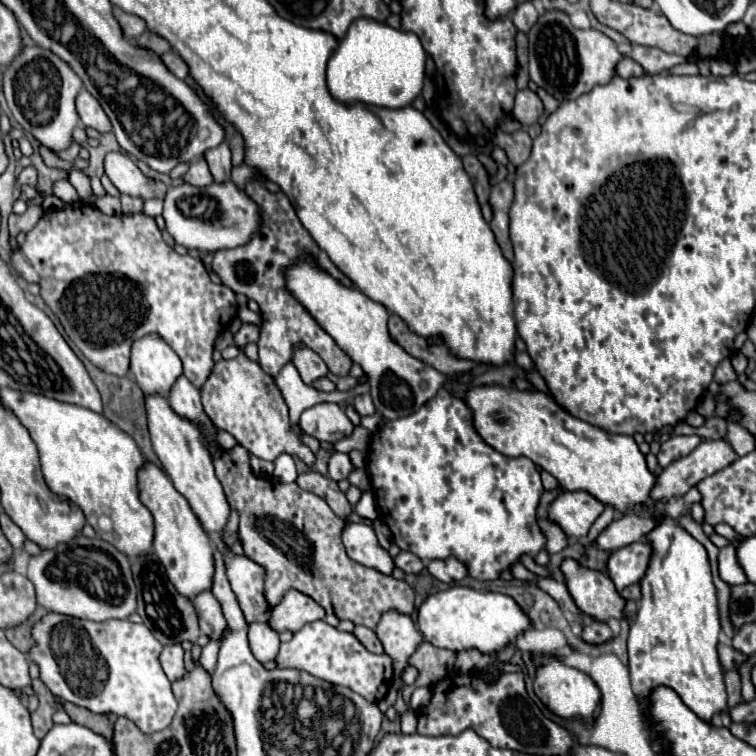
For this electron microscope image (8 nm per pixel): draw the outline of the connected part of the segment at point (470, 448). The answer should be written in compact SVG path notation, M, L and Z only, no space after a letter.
M442 388L418 412L386 420L372 436L368 448L368 472L372 492L378 498L380 520L390 528L400 550L416 554L422 562L456 558L466 564L468 576L496 580L500 572L512 570L520 556L536 556L546 546L546 534L538 526L536 508L544 492L536 464L526 458L508 458L490 448L472 426L472 412L450 390Z

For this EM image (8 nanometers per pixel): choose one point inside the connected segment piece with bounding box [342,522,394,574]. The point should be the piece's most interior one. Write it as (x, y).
(360, 541)

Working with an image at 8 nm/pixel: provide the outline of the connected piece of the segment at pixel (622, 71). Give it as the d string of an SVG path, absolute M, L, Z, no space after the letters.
M622 58L618 64L616 64L616 74L620 78L632 78L632 76L642 76L644 70L640 64L632 62L630 58Z

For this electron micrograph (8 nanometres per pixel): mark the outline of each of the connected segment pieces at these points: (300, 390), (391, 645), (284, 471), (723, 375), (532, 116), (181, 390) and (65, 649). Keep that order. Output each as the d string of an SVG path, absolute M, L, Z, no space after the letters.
M286 364L278 376L276 376L276 384L278 388L282 390L282 396L288 404L288 414L290 414L290 428L296 430L298 426L298 418L302 414L302 410L314 406L314 404L320 404L320 402L336 402L341 407L346 403L352 401L352 399L364 393L369 393L370 386L368 382L358 385L354 389L342 392L322 392L322 390L316 390L312 386L306 386L302 382L302 378L298 376L298 370L294 364Z
M388 610L382 614L374 632L380 638L384 652L394 660L394 684L402 686L400 674L408 658L414 654L416 646L422 642L412 618L398 610Z
M280 454L276 460L274 460L274 478L284 482L284 484L290 484L296 480L296 464L294 464L294 458L290 454Z
M728 358L724 362L720 362L720 366L716 368L714 380L716 382L732 382L732 380L738 380L738 374L734 372L734 368L732 368L732 364L730 364Z
M524 88L524 90L518 90L516 94L516 104L514 104L514 118L524 124L524 126L530 126L534 122L538 122L538 118L542 116L544 112L544 106L542 106L542 100L538 98L536 92L532 92L530 88Z
M184 374L170 388L168 402L170 402L170 406L174 408L176 414L180 414L180 416L184 416L184 418L188 418L192 422L200 420L200 422L204 422L208 426L208 430L214 430L214 424L210 422L210 418L202 410L198 388Z
M50 612L34 626L32 636L36 640L36 650L32 650L30 660L40 666L40 680L58 698L84 706L96 714L112 712L116 716L126 716L146 734L164 730L172 722L172 714L176 712L178 704L174 700L170 680L158 662L162 644L144 624L132 624L128 620L90 622Z

